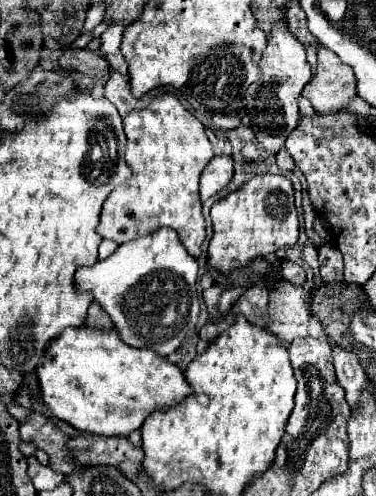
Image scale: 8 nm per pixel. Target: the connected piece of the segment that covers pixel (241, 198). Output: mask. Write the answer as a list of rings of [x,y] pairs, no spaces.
[[[253,175],[237,191],[221,197],[211,207],[213,239],[209,243],[209,263],[215,269],[231,271],[255,257],[265,257],[281,247],[295,245],[299,221],[293,199],[293,185],[285,175]]]

